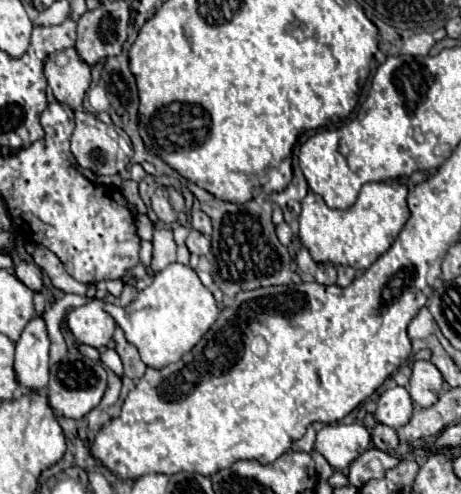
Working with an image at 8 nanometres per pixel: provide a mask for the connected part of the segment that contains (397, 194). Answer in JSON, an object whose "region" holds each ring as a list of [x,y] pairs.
{"region":[[[371,182],[361,188],[356,204],[348,210],[328,208],[318,194],[308,192],[308,196],[302,200],[302,212],[298,218],[298,238],[310,252],[312,260],[318,264],[352,266],[356,270],[366,270],[392,246],[402,226],[406,224],[410,216],[406,206],[406,192],[408,188],[404,184]]]}

